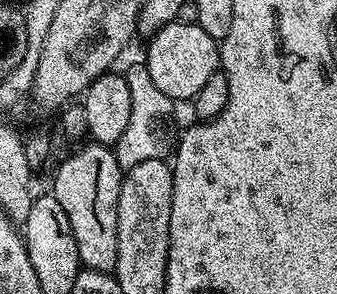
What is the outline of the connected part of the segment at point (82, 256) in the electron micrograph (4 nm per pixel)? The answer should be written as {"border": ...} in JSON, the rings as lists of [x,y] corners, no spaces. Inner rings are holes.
{"border":[[[84,143],[72,156],[67,156],[55,172],[53,194],[65,214],[69,214],[69,226],[73,226],[73,238],[77,242],[79,263],[89,272],[114,273],[117,266],[117,198],[121,190],[124,171],[119,168],[114,151],[108,145]]]}

